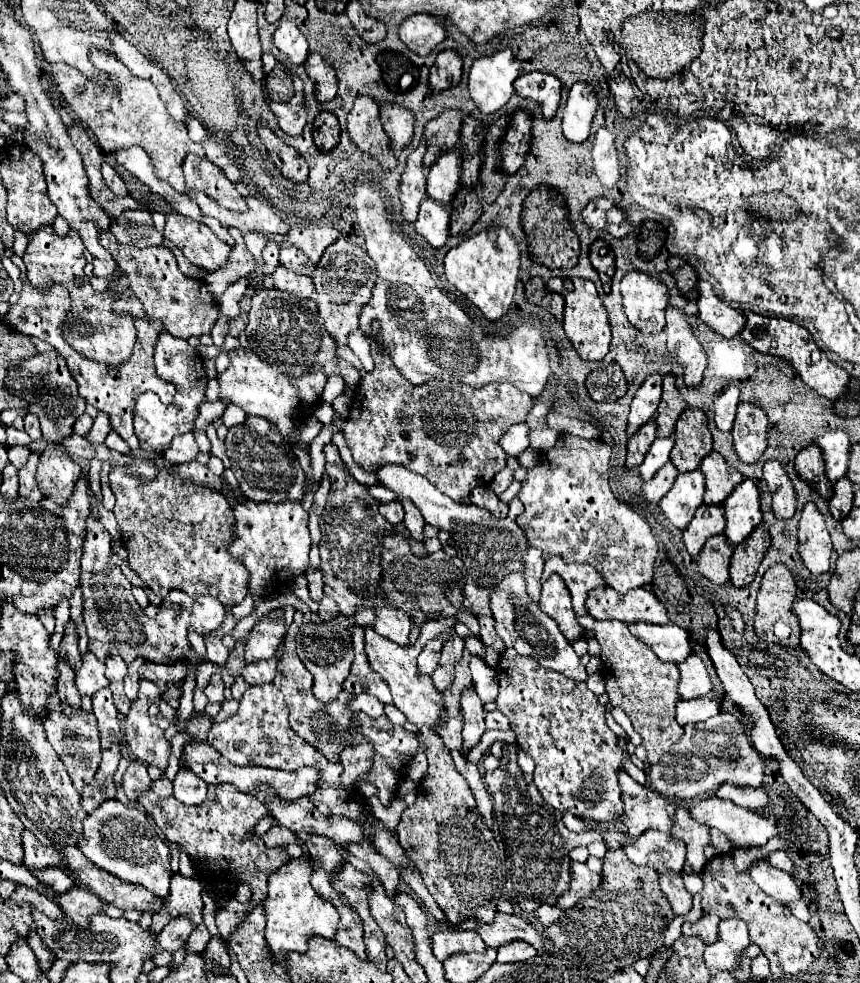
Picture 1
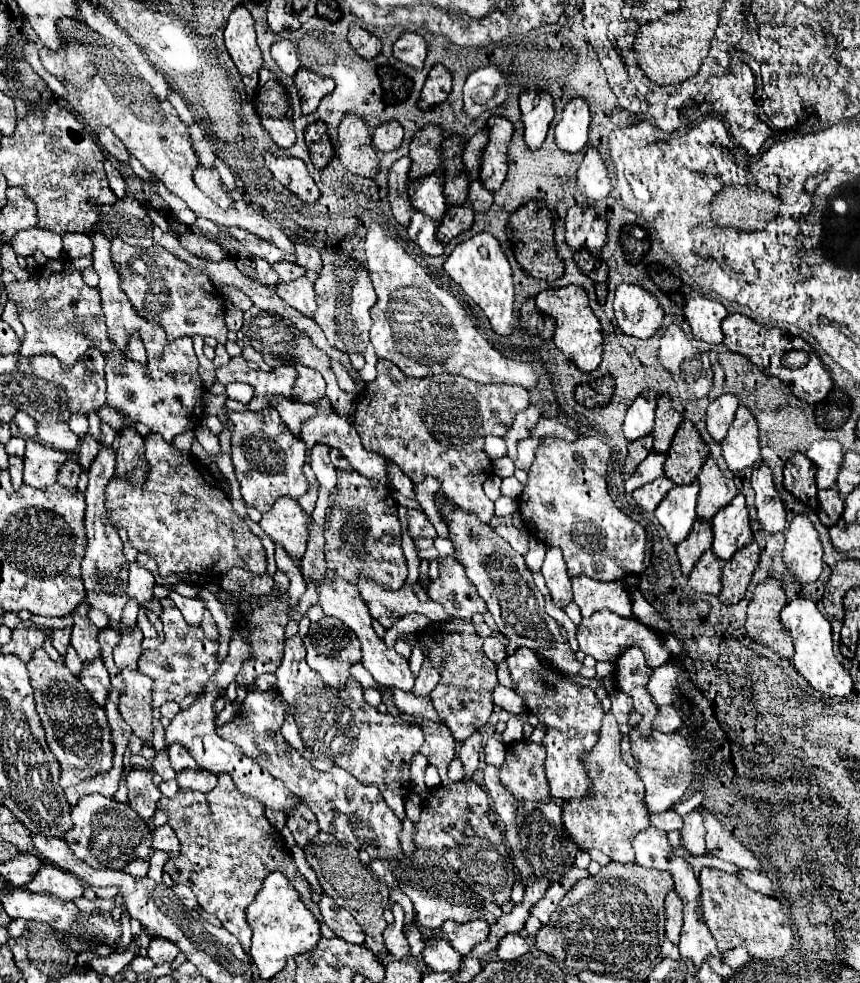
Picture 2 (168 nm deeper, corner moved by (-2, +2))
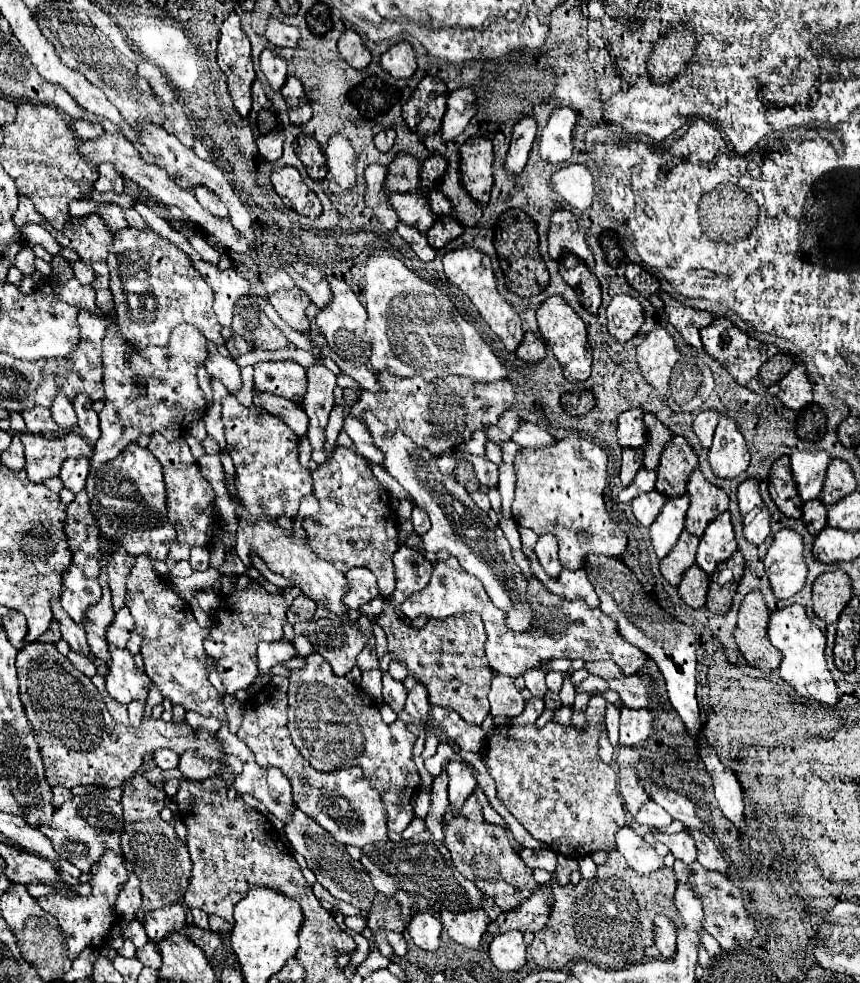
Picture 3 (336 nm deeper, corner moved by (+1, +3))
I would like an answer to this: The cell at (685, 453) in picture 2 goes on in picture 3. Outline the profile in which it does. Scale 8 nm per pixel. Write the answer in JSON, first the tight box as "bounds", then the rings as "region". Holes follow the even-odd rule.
{"bounds":[657,437,697,497],"region":[[[673,437],[657,467],[657,489],[665,497],[679,497],[685,493],[685,485],[689,475],[697,467],[697,455],[683,437]]]}

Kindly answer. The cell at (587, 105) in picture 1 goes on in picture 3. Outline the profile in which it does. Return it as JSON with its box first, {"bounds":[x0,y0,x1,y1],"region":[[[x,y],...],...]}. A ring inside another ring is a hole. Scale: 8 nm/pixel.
{"bounds":[539,107,577,163],"region":[[[559,107],[551,113],[549,123],[541,131],[539,157],[549,163],[561,163],[573,153],[573,127],[577,117],[573,109]]]}

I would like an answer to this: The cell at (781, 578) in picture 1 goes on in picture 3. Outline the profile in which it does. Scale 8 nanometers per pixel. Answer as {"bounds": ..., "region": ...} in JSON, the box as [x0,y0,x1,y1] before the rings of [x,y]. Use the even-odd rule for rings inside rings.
{"bounds":[733,591,781,673],"region":[[[751,591],[739,607],[739,619],[733,637],[741,655],[751,667],[761,669],[763,673],[773,673],[779,667],[781,655],[767,639],[767,621],[769,609],[765,597],[759,591]]]}

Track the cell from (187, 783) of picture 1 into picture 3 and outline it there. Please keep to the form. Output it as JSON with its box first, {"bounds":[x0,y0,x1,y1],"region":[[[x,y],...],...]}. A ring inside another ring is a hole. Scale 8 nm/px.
{"bounds":[179,751,223,781],"region":[[[185,751],[181,755],[179,761],[179,769],[183,771],[183,775],[191,781],[203,781],[207,777],[213,777],[223,761],[215,761],[215,759],[199,759],[197,755],[191,755],[191,751]]]}

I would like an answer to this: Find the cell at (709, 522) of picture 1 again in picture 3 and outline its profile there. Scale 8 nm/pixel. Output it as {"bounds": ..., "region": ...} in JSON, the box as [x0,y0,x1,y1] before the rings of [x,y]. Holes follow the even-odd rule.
{"bounds":[659,531,699,587],"region":[[[683,531],[679,535],[677,545],[671,549],[671,553],[659,563],[659,571],[661,575],[669,581],[669,585],[677,587],[683,573],[695,563],[695,551],[699,545],[699,537]]]}

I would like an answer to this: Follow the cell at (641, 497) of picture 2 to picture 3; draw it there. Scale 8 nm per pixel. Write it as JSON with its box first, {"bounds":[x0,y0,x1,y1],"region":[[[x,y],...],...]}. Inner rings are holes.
{"bounds":[631,491,667,527],"region":[[[659,491],[643,493],[643,495],[639,495],[639,497],[635,497],[635,499],[631,501],[633,515],[637,517],[637,521],[639,521],[643,527],[649,527],[649,525],[653,523],[653,519],[661,513],[665,501],[667,501],[667,497],[661,495]]]}

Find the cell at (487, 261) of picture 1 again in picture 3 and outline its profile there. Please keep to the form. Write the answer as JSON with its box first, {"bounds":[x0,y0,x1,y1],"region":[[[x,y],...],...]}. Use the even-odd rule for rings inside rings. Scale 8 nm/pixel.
{"bounds":[442,247,523,351],"region":[[[463,247],[463,249],[455,249],[455,251],[445,253],[442,258],[442,265],[449,282],[457,285],[471,299],[471,303],[477,307],[477,311],[487,321],[487,325],[501,337],[507,351],[515,351],[523,341],[521,319],[513,311],[513,307],[499,295],[497,281],[495,281],[493,269],[491,269],[491,259],[485,253],[475,251],[473,247]]]}

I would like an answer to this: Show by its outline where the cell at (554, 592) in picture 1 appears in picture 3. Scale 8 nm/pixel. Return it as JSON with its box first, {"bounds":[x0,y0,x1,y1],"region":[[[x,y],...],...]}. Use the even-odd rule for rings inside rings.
{"bounds":[535,535,563,577],"region":[[[541,535],[537,539],[535,553],[537,553],[539,563],[545,569],[545,573],[551,575],[551,577],[559,577],[559,571],[563,567],[561,567],[559,557],[557,557],[557,539],[553,535]]]}

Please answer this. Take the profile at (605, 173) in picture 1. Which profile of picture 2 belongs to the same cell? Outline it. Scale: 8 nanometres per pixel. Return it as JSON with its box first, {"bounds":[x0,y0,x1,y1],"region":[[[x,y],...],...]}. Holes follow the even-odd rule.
{"bounds":[576,146,612,205],"region":[[[588,146],[584,162],[578,170],[578,192],[582,198],[576,198],[576,205],[594,204],[596,200],[606,198],[610,190],[612,178],[608,172],[608,160],[596,146]]]}

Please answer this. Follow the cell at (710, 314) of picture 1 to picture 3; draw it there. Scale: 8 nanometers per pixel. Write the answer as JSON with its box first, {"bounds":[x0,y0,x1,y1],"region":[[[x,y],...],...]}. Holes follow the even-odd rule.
{"bounds":[659,291,713,349],"region":[[[659,291],[659,297],[665,303],[663,311],[667,315],[667,321],[681,333],[685,343],[695,347],[695,349],[703,349],[699,331],[713,321],[711,313],[697,311],[697,309],[691,309],[691,307],[683,307],[677,299],[673,299],[673,297],[669,297],[667,293],[661,293],[661,291]]]}

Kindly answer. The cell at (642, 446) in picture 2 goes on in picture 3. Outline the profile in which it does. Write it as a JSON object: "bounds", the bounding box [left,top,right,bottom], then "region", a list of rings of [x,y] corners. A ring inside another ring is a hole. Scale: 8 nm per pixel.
{"bounds":[621,449,643,487],"region":[[[623,449],[623,465],[621,465],[621,483],[627,487],[637,471],[643,465],[643,451],[641,449]]]}

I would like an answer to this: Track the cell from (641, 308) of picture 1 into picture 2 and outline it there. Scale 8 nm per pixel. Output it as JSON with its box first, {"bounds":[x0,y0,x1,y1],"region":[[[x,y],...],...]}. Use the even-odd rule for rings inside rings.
{"bounds":[614,284,664,338],"region":[[[620,284],[616,288],[614,312],[620,330],[636,338],[654,336],[664,320],[658,298],[638,284]]]}

